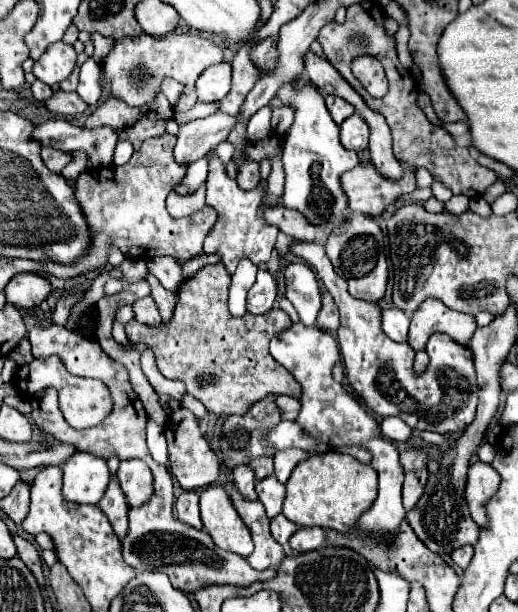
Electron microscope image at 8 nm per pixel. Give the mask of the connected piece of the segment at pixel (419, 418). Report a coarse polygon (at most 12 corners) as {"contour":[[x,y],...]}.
{"contour":[[295,241],[333,295],[345,377],[379,417],[441,435],[475,419],[473,355],[443,333],[429,367],[381,331],[321,243]]}

